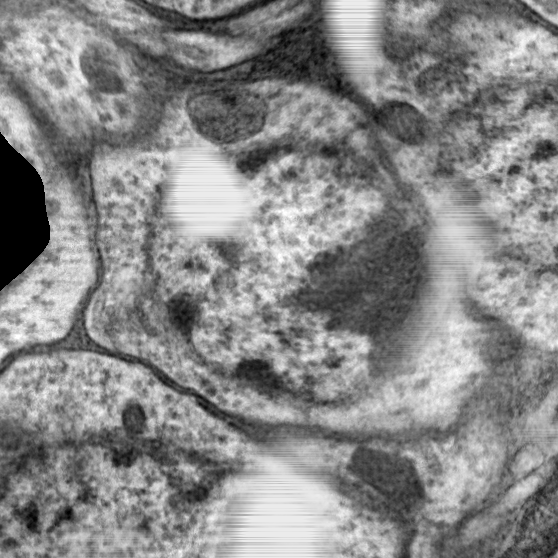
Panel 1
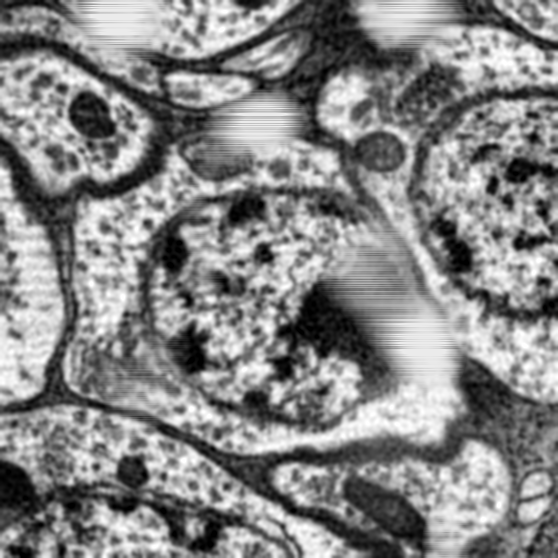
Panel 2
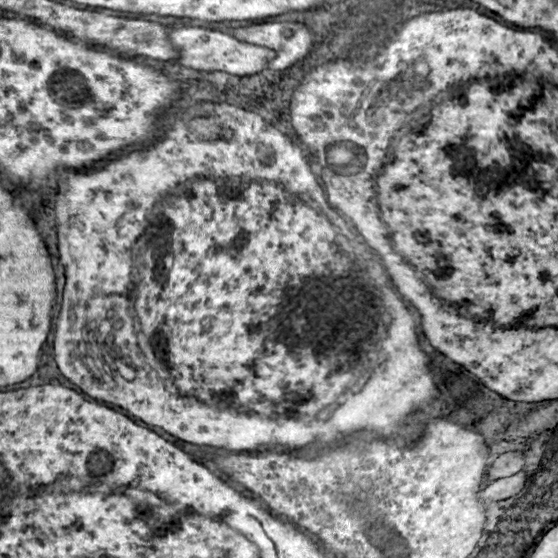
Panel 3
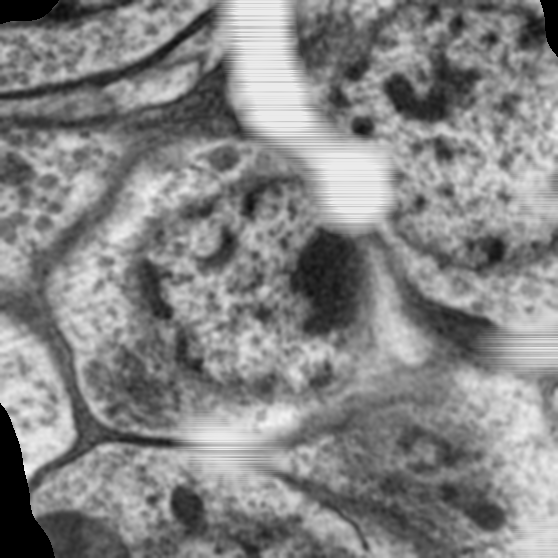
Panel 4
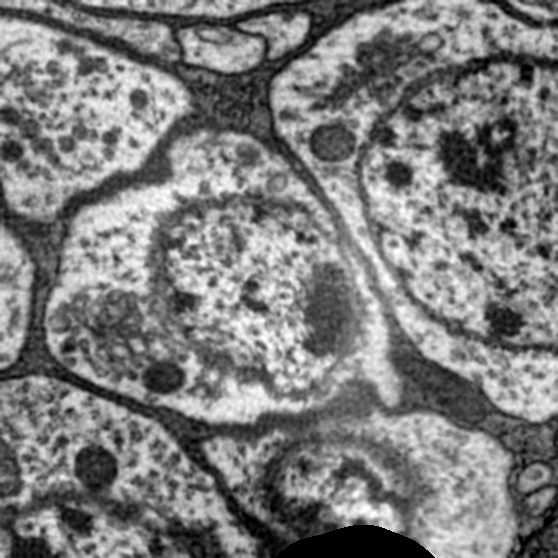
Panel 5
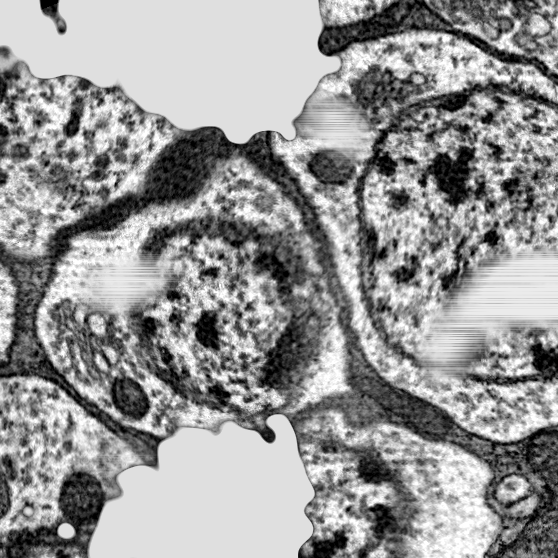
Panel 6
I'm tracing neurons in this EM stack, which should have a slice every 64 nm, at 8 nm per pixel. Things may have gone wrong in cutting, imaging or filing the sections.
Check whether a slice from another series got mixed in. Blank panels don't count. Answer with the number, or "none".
none

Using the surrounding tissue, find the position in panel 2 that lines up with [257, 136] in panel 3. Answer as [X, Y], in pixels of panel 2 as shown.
[269, 154]

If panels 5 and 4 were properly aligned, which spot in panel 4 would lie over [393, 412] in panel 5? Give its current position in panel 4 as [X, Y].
[418, 367]

